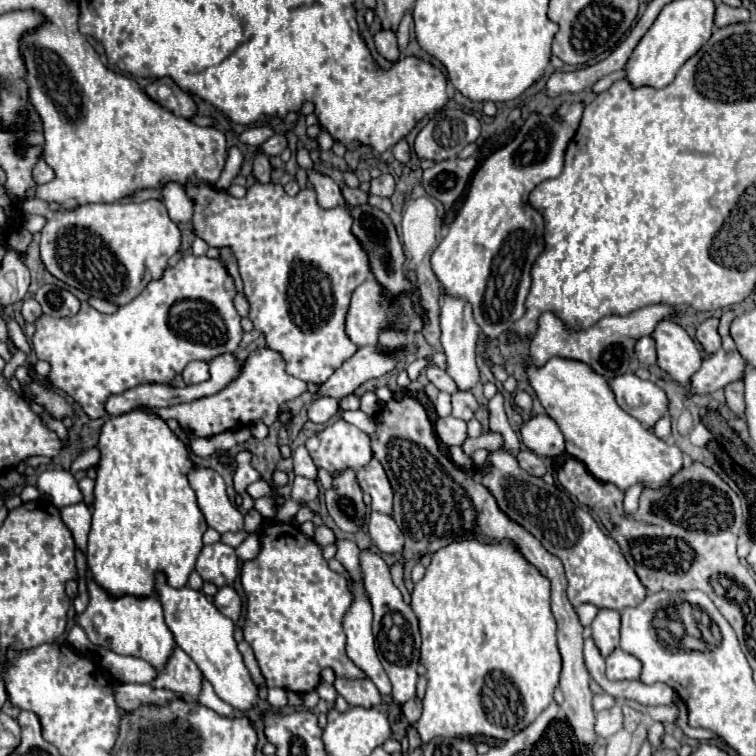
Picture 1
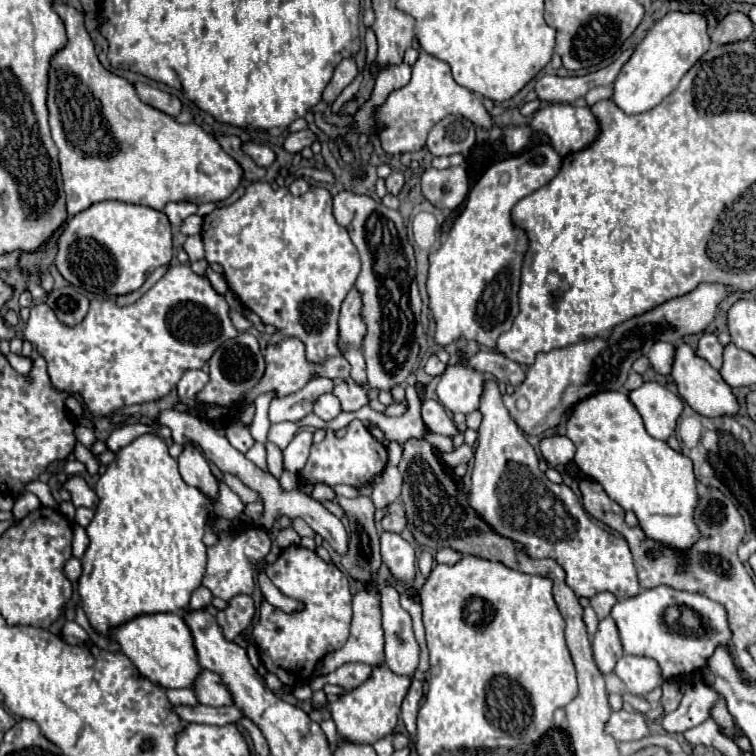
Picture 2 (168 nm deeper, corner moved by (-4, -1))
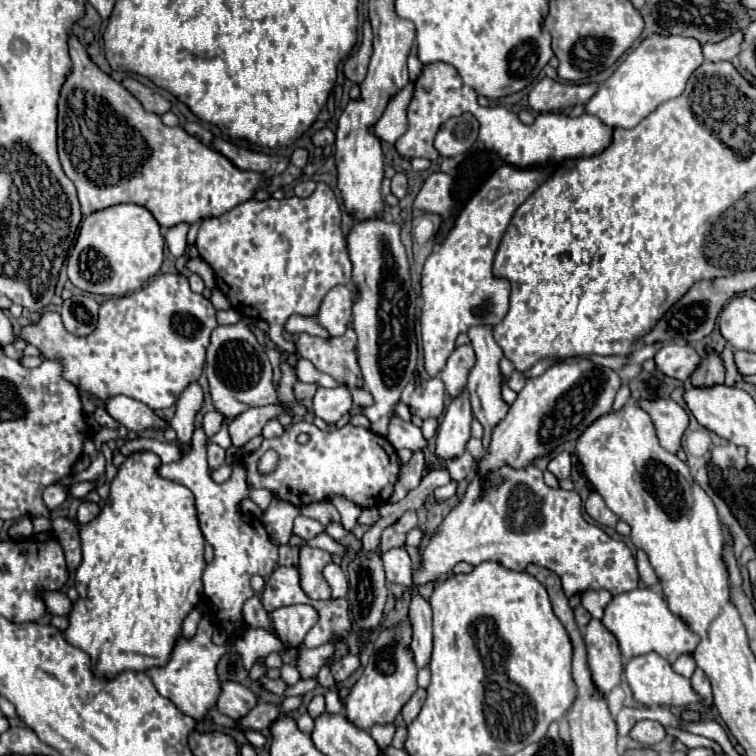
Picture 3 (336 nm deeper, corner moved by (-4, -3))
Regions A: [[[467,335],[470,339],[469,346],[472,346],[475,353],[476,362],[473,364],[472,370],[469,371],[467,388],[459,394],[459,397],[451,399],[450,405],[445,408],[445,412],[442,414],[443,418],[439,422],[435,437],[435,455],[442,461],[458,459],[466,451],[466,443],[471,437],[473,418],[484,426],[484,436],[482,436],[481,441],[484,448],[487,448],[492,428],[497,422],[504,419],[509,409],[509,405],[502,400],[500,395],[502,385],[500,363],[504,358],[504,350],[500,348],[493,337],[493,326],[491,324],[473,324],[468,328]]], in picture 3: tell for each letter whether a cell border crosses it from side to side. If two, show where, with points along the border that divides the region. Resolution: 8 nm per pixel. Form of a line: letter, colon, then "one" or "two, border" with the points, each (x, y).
A: two, border (466, 389), (470, 403), (473, 417)

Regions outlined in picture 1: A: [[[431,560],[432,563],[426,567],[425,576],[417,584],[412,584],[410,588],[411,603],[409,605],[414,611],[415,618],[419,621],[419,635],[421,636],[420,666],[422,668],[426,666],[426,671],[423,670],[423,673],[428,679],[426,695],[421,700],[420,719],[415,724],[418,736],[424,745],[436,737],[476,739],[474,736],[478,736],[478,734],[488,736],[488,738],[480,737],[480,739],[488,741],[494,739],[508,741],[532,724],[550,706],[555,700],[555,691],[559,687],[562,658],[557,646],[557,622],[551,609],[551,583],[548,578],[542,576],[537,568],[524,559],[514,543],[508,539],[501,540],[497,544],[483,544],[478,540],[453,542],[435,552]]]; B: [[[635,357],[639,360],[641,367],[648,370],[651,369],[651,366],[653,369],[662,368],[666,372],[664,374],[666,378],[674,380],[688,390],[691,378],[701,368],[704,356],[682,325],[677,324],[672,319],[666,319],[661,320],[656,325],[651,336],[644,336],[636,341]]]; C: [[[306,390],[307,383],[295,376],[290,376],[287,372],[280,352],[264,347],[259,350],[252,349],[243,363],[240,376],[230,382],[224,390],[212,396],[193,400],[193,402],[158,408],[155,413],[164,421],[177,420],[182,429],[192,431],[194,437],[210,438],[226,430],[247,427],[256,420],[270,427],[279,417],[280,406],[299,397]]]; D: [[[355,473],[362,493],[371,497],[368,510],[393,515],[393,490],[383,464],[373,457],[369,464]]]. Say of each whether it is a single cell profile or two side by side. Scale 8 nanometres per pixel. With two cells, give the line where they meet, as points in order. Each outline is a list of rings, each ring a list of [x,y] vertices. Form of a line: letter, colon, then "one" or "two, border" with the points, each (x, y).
A: one
B: two, border (650, 337), (655, 344), (656, 367)
C: one
D: one

